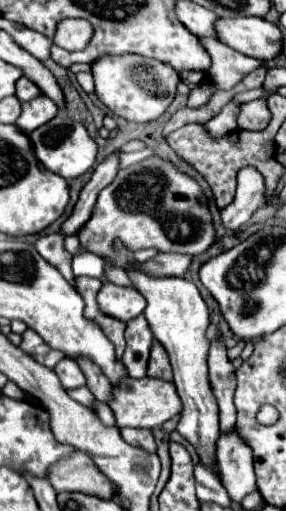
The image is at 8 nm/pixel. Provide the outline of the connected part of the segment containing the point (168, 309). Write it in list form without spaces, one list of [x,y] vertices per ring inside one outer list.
[[[130,255],[130,259],[124,263],[124,271],[130,277],[130,281],[134,283],[134,287],[148,301],[148,307],[144,309],[144,317],[146,317],[154,337],[162,343],[162,347],[170,355],[170,363],[174,369],[174,385],[184,403],[176,431],[194,445],[194,449],[200,457],[200,463],[214,469],[214,473],[220,475],[218,467],[216,467],[216,441],[220,437],[220,417],[218,417],[216,397],[210,389],[208,365],[206,365],[208,347],[210,347],[208,307],[192,281],[186,281],[182,277],[154,277],[154,275],[142,273],[142,269],[138,269],[138,265],[140,263]]]

